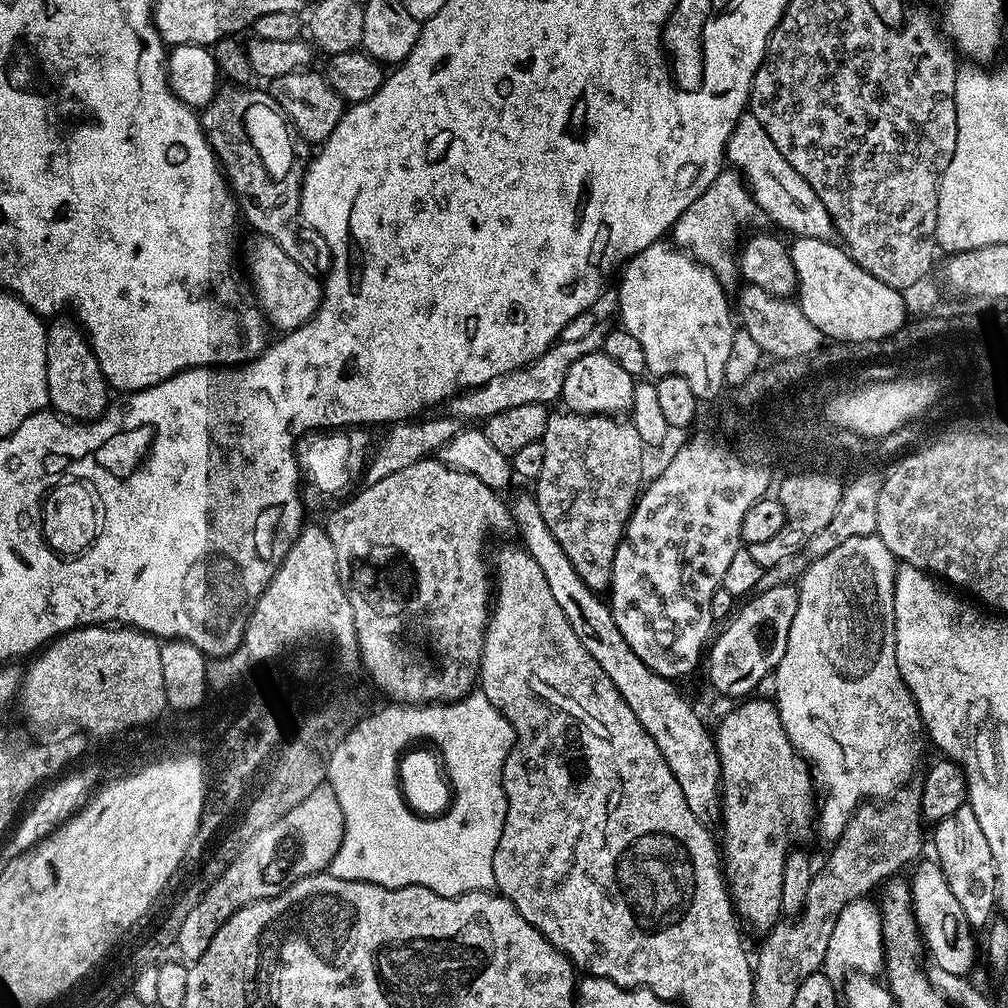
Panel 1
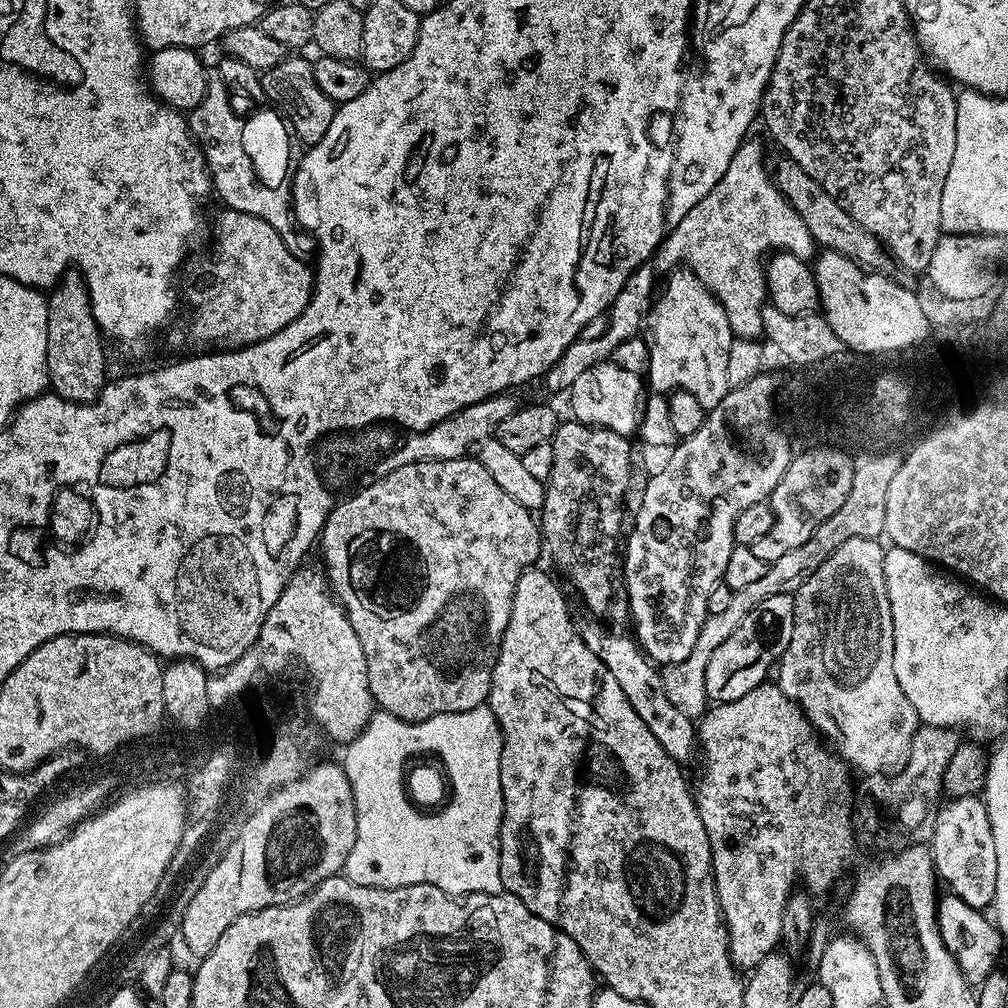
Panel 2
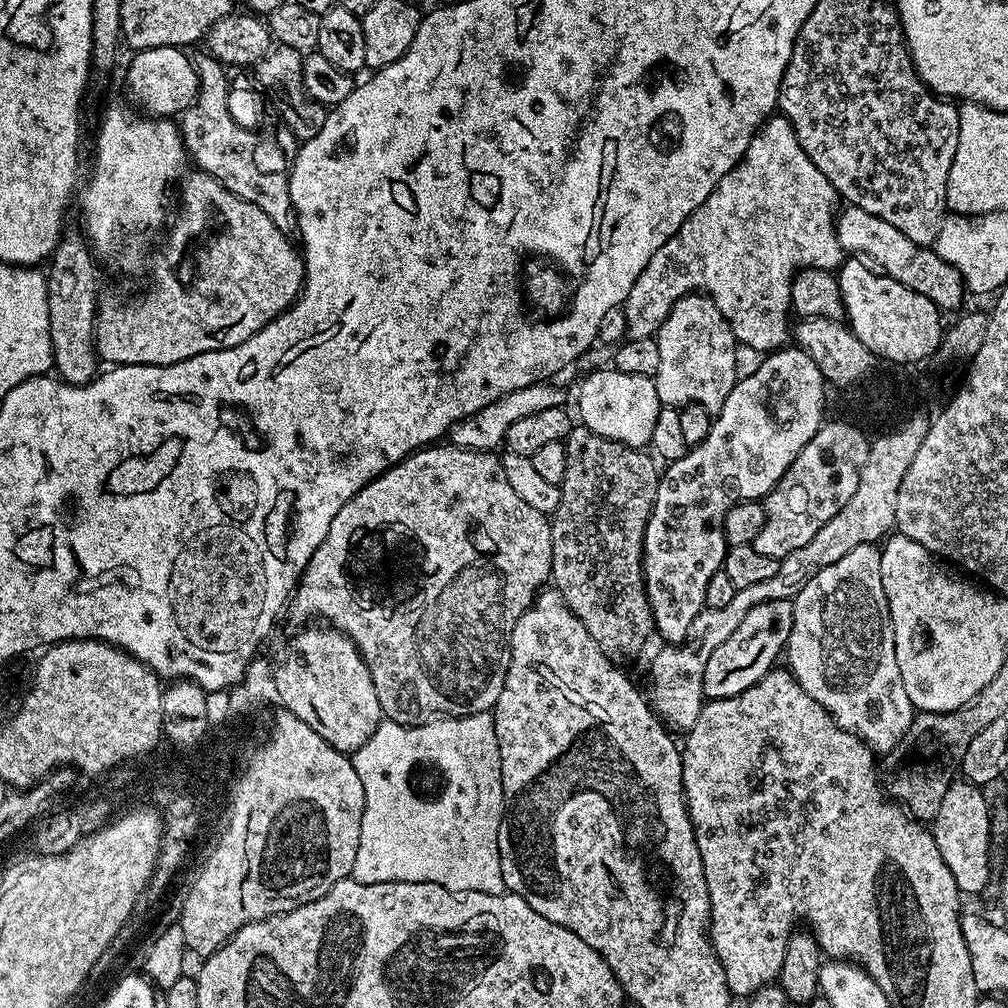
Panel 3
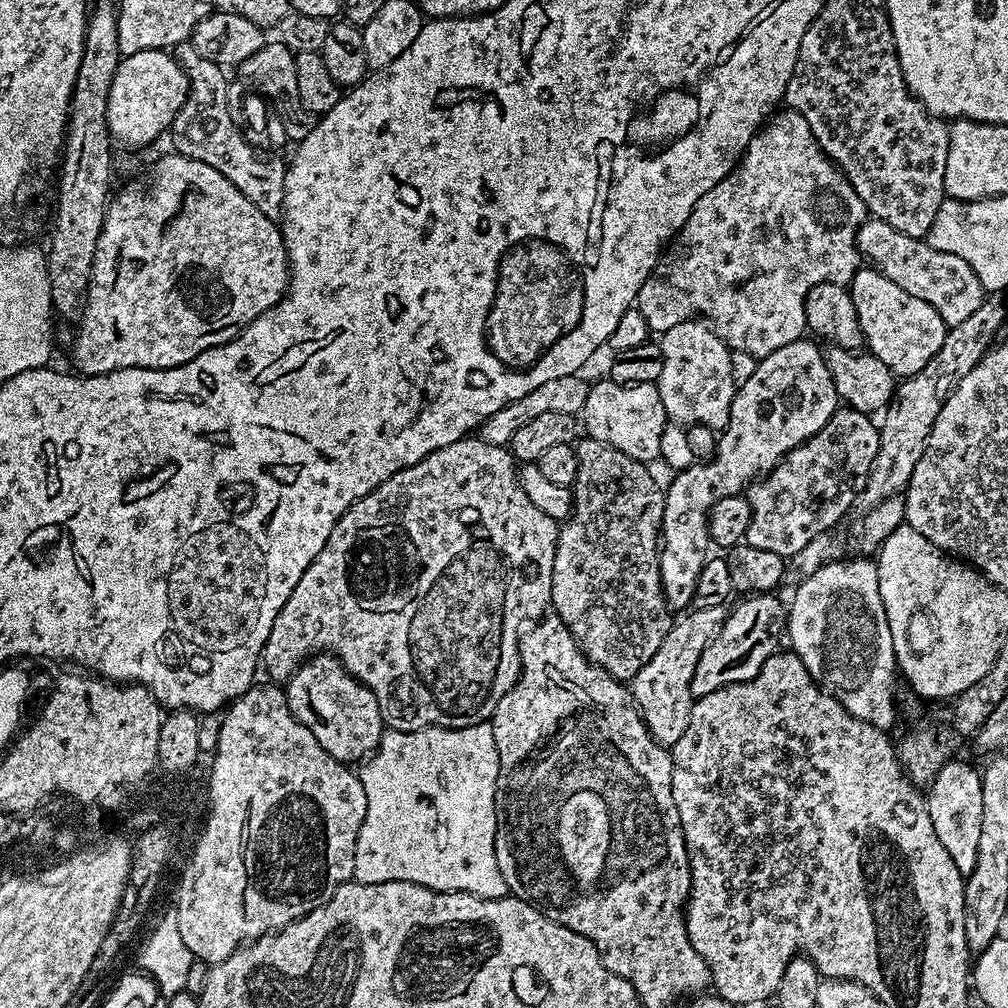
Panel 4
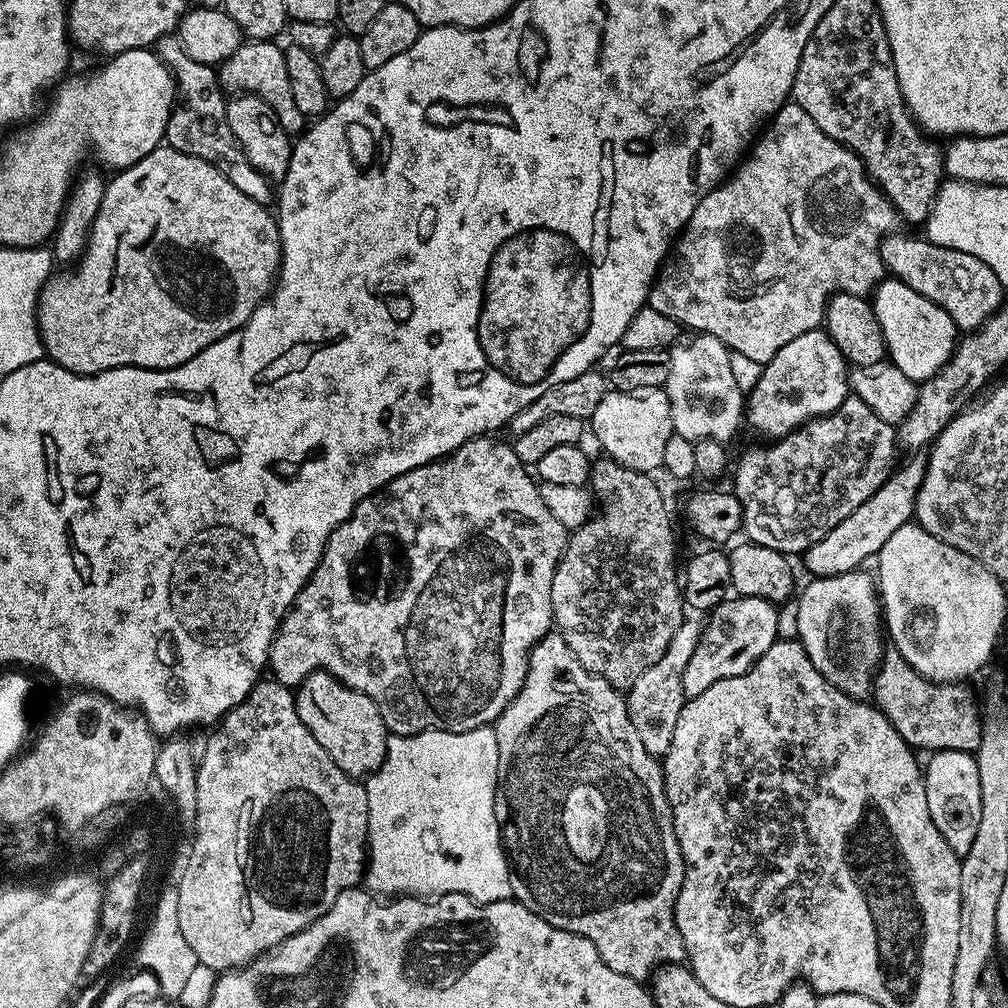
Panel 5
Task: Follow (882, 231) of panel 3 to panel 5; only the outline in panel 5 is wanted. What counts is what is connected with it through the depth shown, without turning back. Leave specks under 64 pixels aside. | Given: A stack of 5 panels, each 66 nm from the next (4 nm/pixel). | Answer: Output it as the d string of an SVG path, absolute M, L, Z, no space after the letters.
M889 234L880 241L880 257L885 269L910 290L918 290L922 298L930 298L956 324L961 333L967 334L981 328L1005 299L1005 289L988 266L974 254L962 254L946 246L931 244L927 238Z

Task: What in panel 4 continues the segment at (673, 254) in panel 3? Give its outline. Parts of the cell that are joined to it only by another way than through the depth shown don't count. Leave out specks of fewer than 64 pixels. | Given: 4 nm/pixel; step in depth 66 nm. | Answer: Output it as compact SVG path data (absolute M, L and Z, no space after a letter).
M780 110L765 123L764 127L757 132L756 137L750 142L740 163L728 173L722 182L718 182L694 206L690 218L680 228L680 231L672 237L667 248L664 249L660 261L654 266L654 270L642 282L642 290L638 290L635 307L639 308L642 318L646 318L648 331L652 334L663 334L678 322L693 318L703 318L709 321L716 333L721 336L732 352L745 352L757 358L763 358L774 354L774 350L782 350L782 346L790 346L790 342L801 339L808 327L806 320L806 298L810 290L819 284L843 284L851 285L852 279L862 267L862 257L856 246L856 230L869 219L870 213L858 198L854 186L844 177L843 172L832 163L826 153L820 149L806 118L802 114L791 110Z

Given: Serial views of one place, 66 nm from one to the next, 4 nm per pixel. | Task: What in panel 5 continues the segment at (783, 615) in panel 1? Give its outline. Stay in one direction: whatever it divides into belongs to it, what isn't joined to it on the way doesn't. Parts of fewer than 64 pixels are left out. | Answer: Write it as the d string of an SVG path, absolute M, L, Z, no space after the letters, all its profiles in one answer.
M749 596L727 598L713 608L707 617L708 624L706 620L703 625L698 646L694 646L690 662L686 662L686 674L682 674L685 697L702 694L702 690L710 690L714 682L722 682L722 678L734 678L750 670L750 666L754 666L754 662L758 662L758 658L762 658L778 638L779 632L776 631L780 628L780 616L776 612L779 612L777 605L769 600Z

